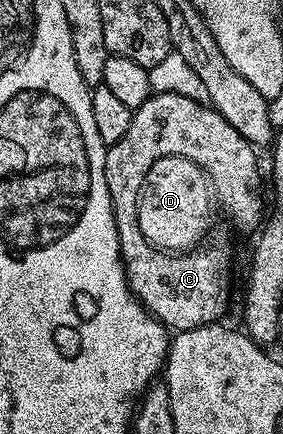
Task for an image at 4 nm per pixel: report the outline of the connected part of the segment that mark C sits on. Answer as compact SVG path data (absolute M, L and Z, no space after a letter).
M152 92L151 96L145 99L145 103L141 103L141 107L133 110L129 131L125 131L125 135L121 135L117 143L110 145L105 155L105 183L109 187L109 197L117 223L119 250L123 256L123 266L127 269L127 284L146 309L171 331L189 331L193 327L213 325L226 318L223 316L226 315L227 304L231 301L231 257L219 245L204 244L190 251L160 251L149 243L149 239L145 239L139 226L139 194L143 191L143 184L153 163L166 157L184 157L197 163L210 177L218 204L227 208L228 215L241 228L251 229L264 220L263 197L259 194L263 177L259 174L256 146L246 141L237 131L237 127L233 127L233 123L226 121L210 104L195 100L194 96L186 97L180 93Z

